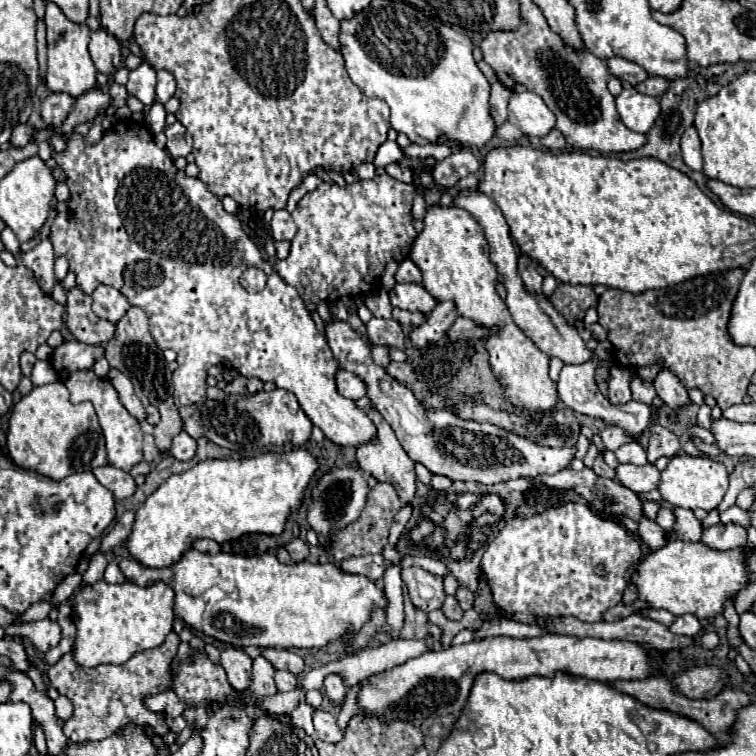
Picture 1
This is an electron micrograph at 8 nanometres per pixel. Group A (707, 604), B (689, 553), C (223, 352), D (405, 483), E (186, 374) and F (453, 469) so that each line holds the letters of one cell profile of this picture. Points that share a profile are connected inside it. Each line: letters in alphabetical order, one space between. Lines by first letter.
A B
C E
D
F

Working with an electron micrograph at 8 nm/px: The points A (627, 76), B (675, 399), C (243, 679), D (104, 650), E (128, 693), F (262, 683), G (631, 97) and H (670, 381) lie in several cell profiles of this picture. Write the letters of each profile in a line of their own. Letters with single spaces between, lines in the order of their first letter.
A
B H
C
D
E
F
G

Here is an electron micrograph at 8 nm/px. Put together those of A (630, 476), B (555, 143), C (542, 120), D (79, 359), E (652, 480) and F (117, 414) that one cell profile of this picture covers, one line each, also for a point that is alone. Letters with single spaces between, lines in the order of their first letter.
A E
B
C
D
F

